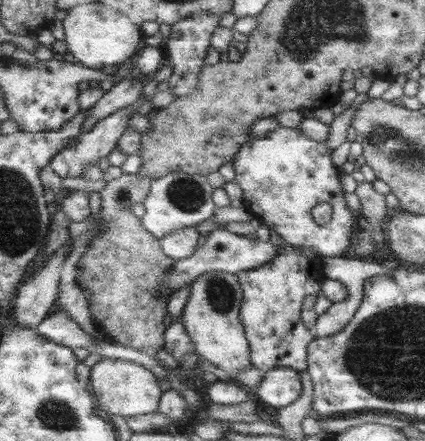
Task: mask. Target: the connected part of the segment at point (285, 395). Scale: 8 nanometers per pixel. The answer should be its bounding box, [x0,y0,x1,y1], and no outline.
[254,368,306,408]

